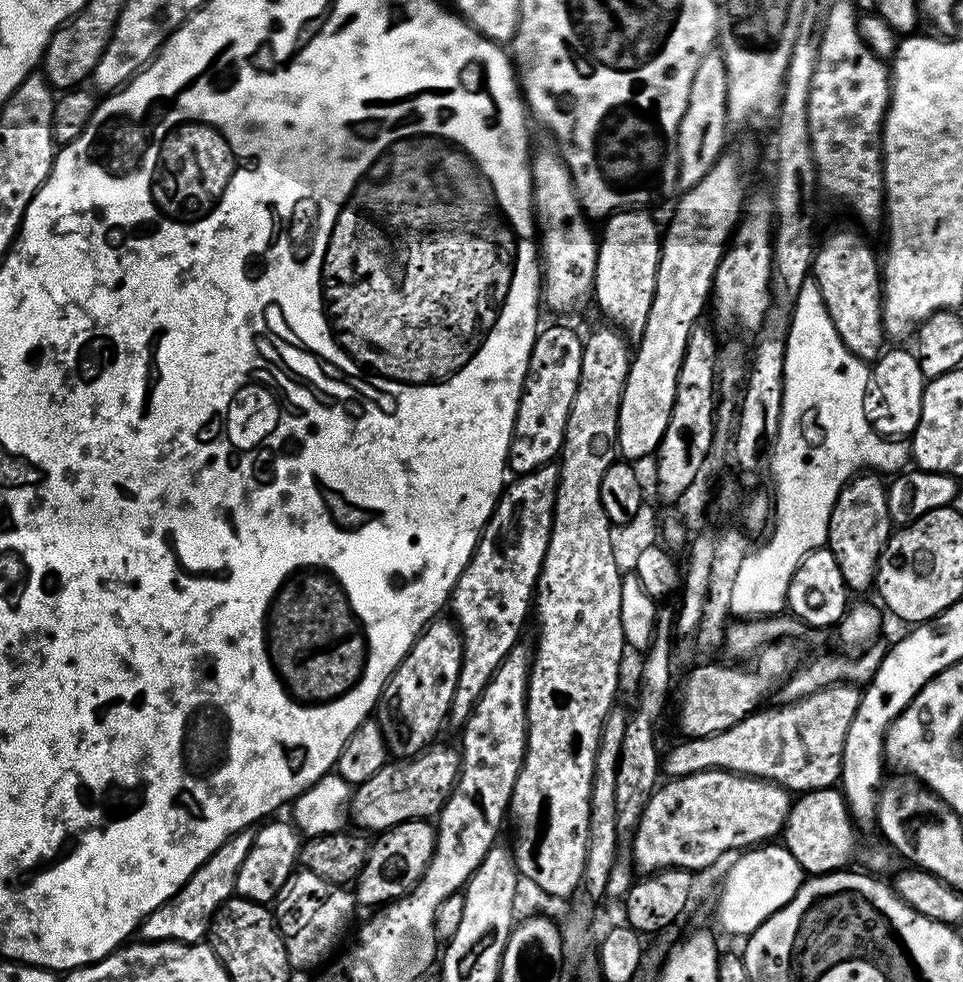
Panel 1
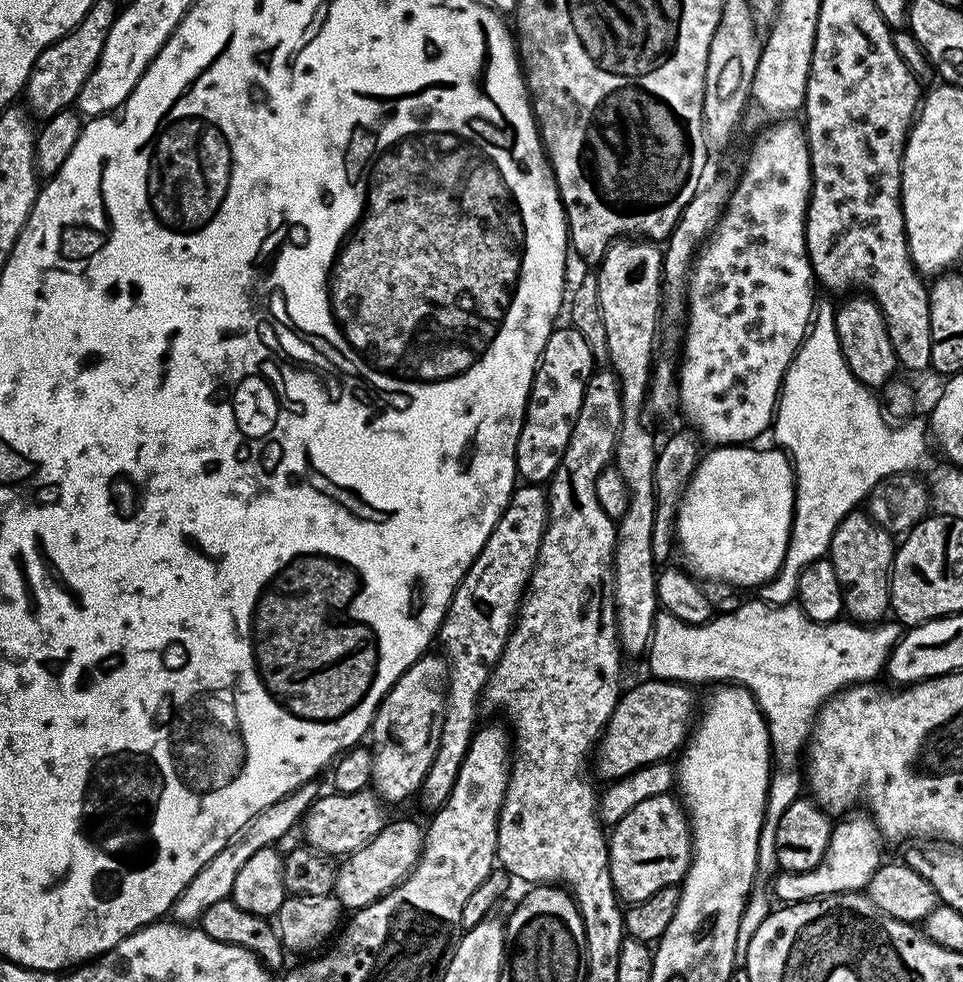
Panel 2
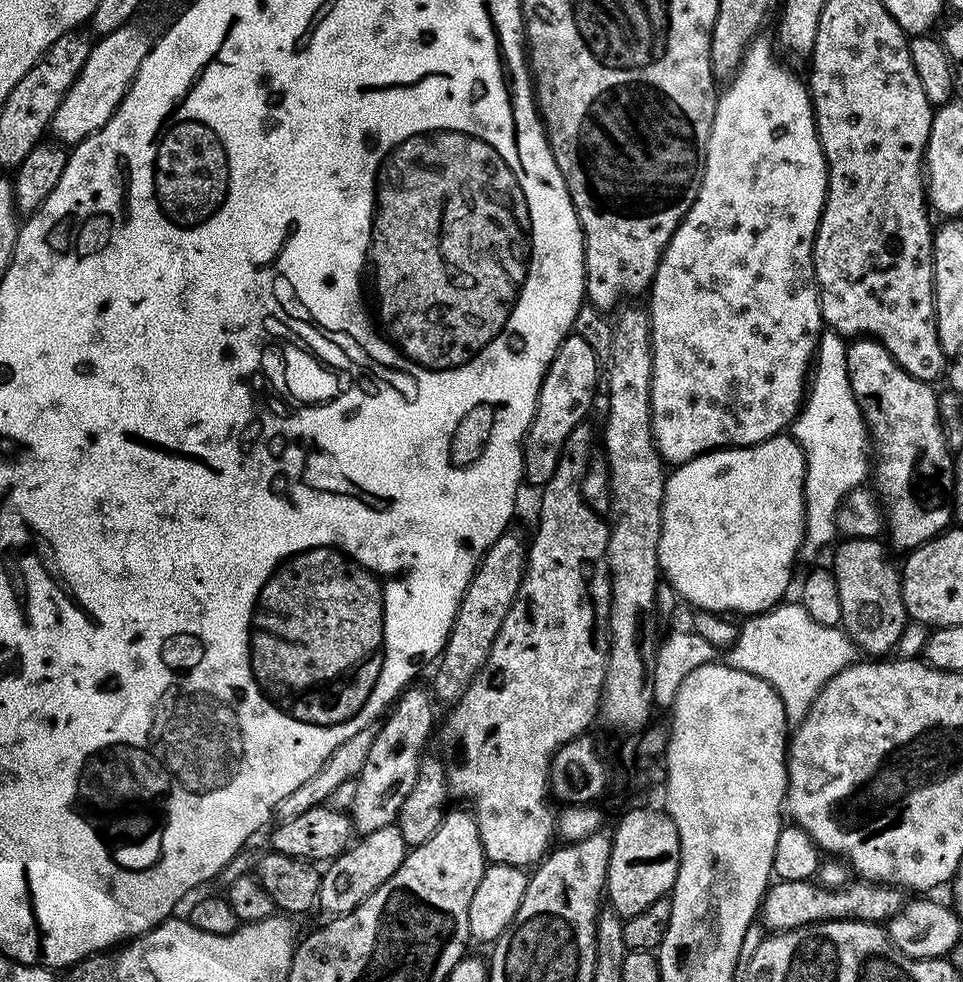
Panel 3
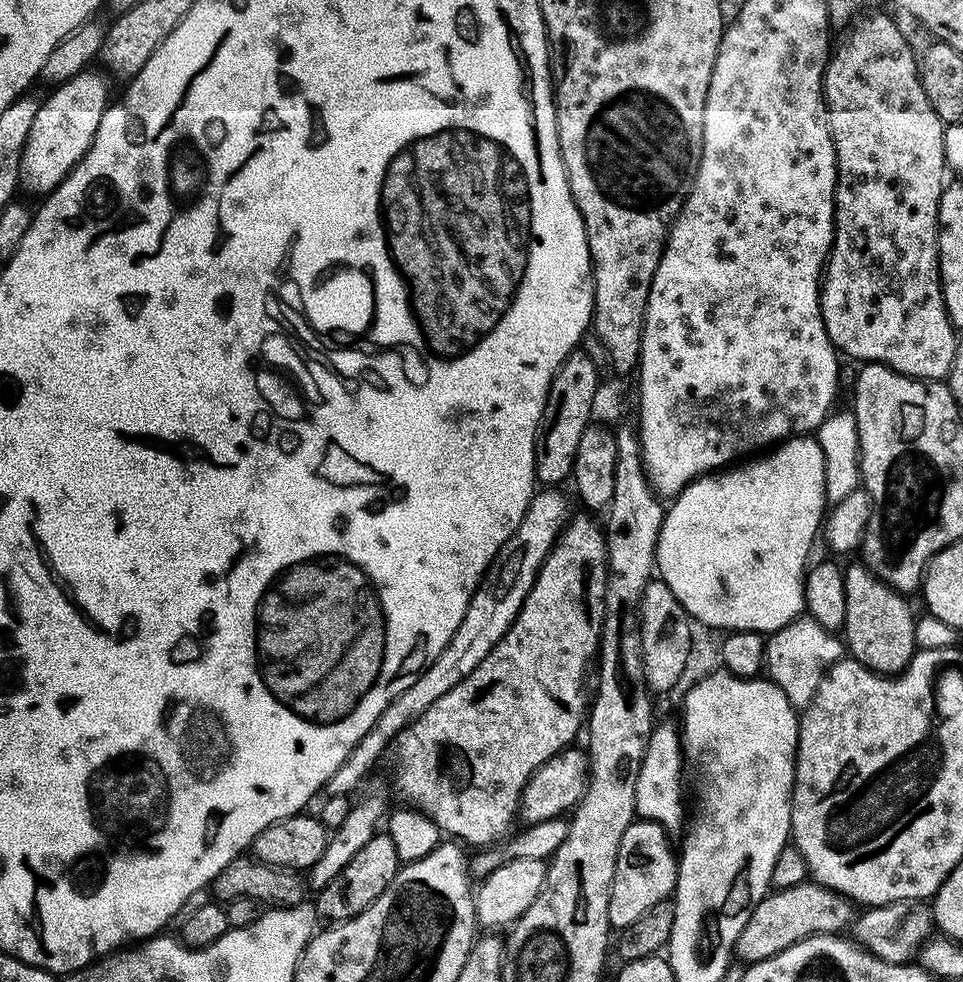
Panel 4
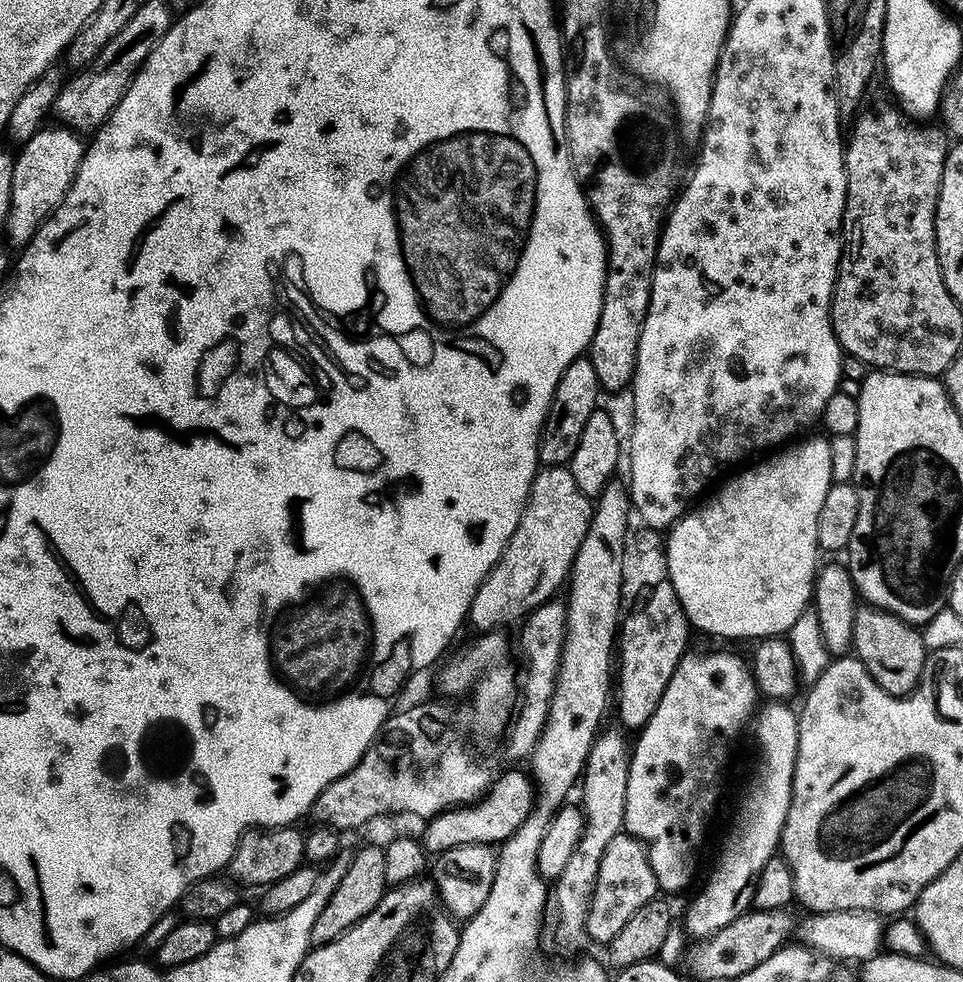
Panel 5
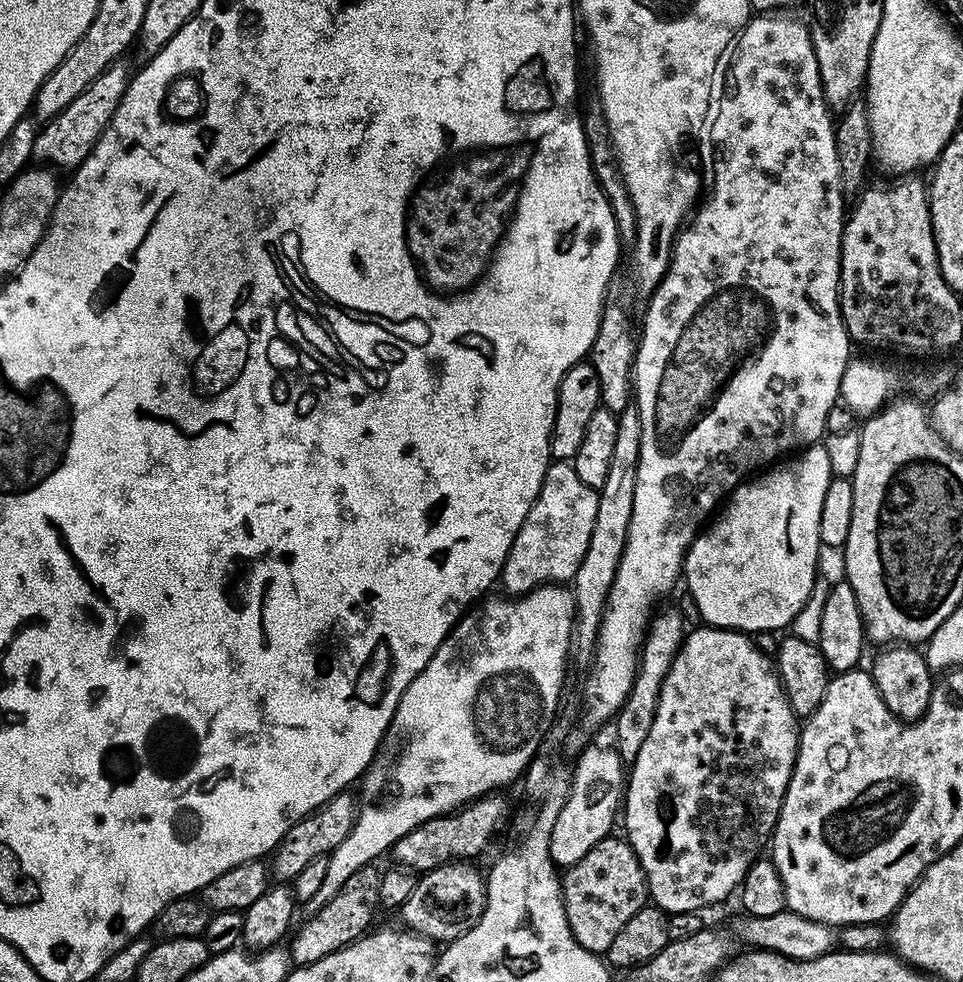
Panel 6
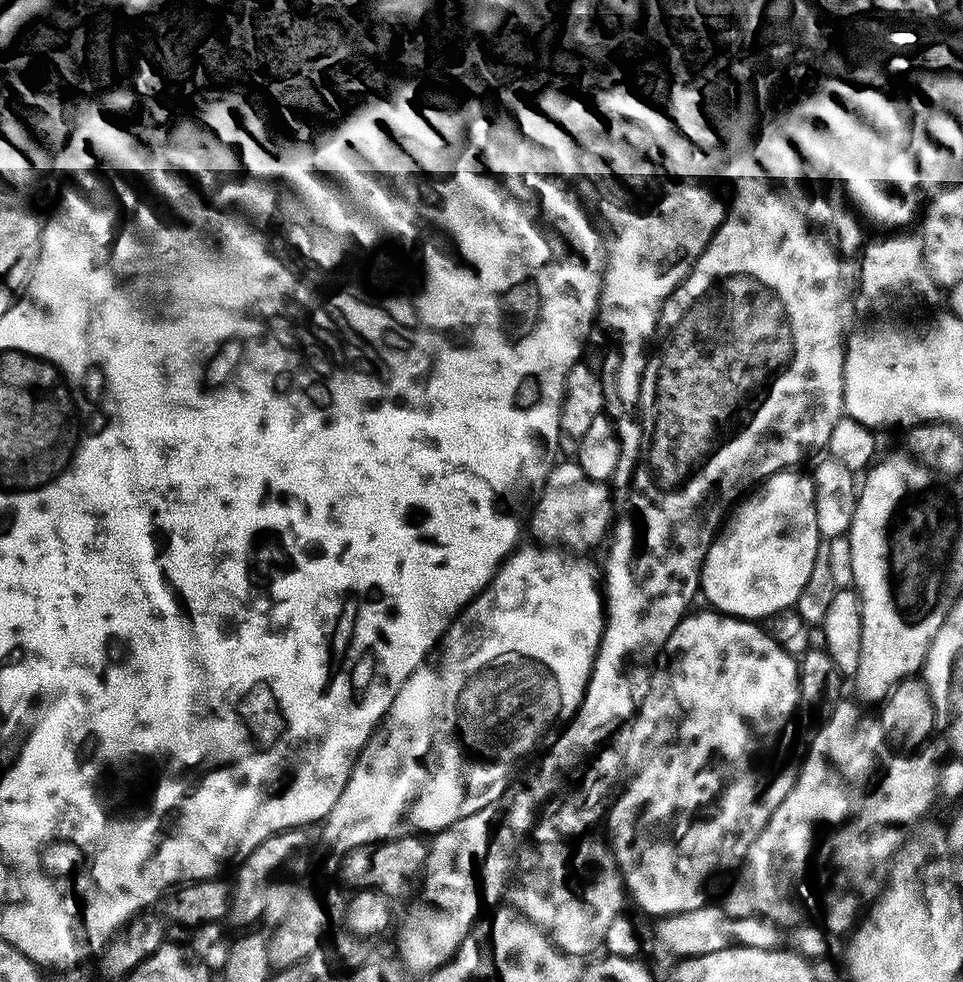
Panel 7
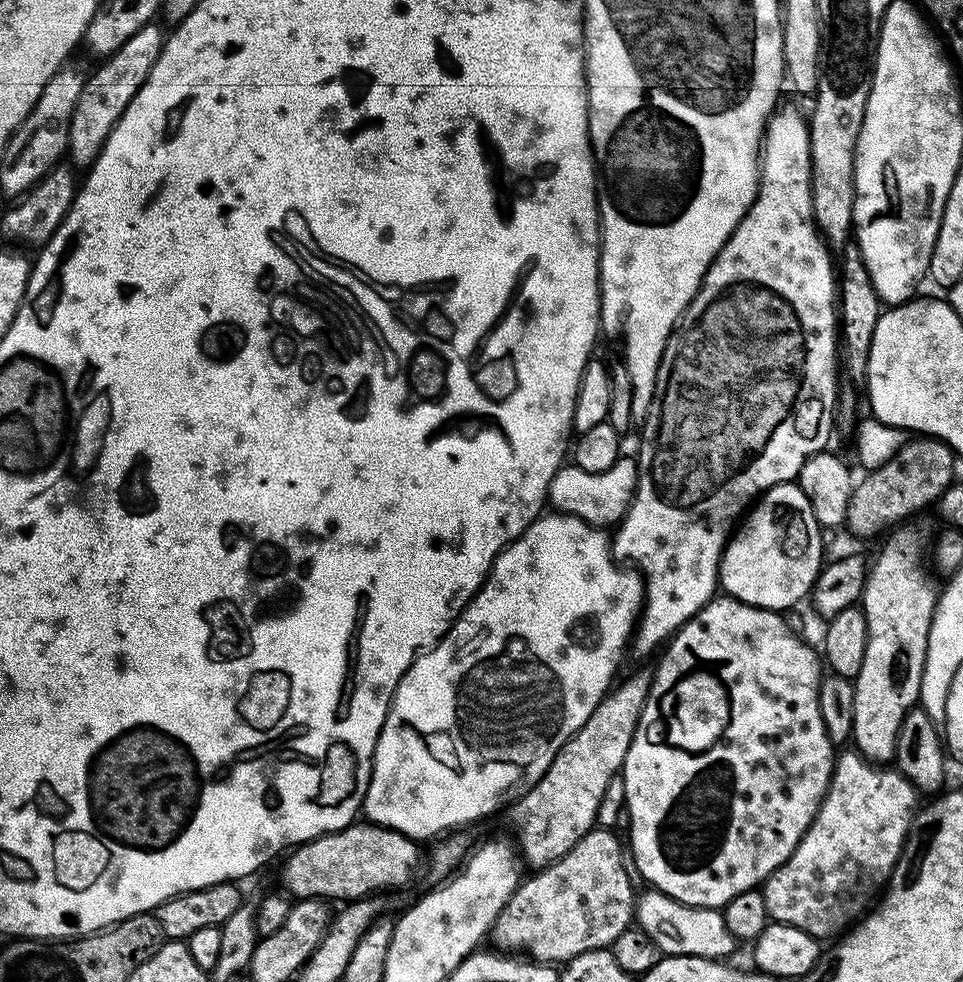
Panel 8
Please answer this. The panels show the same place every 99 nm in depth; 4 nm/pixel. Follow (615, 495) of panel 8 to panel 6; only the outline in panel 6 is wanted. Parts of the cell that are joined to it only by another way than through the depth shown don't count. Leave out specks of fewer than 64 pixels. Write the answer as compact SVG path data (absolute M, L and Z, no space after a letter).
M549 463L538 494L534 497L534 506L530 506L530 514L526 514L500 572L499 583L504 584L505 590L508 591L505 593L509 597L525 596L545 582L570 582L576 577L578 566L582 564L582 558L586 554L586 546L590 546L590 534L594 534L594 518L598 518L599 497L597 489L580 481L571 463Z

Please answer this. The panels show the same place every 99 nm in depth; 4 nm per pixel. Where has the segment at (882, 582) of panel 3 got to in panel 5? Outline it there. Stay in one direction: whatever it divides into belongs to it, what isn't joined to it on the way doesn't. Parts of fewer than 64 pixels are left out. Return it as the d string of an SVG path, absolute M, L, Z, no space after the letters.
M871 606L857 607L854 614L854 634L852 648L857 660L860 660L868 673L891 696L909 696L920 685L924 660L929 650L924 647L921 629L907 624L902 618L890 614L881 608Z

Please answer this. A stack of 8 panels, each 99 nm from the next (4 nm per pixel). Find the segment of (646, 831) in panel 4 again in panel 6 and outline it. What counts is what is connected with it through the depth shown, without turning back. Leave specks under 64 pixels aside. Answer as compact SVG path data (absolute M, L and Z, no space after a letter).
M609 834L605 840L598 842L589 850L586 858L569 866L562 876L562 891L566 918L570 922L570 930L574 938L583 948L597 954L607 953L610 942L614 942L618 930L622 930L627 920L634 918L634 914L638 914L638 910L644 907L649 899L648 881L644 879L640 860L634 854L632 845L627 839L620 837L619 840L616 834Z

